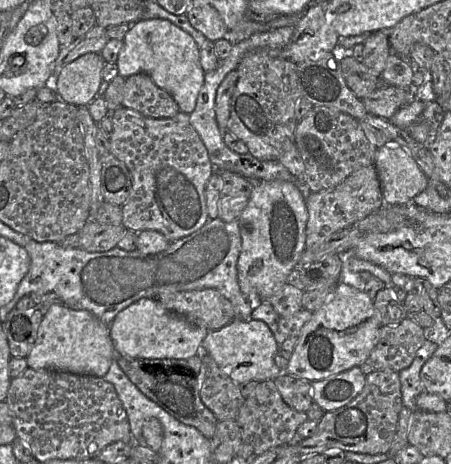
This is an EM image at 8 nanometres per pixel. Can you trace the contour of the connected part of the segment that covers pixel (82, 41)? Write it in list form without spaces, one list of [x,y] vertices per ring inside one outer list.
[[[96,25],[88,31],[85,36],[75,39],[68,46],[61,47],[58,58],[54,64],[53,77],[57,77],[67,64],[86,53],[100,54],[109,40],[107,29]]]

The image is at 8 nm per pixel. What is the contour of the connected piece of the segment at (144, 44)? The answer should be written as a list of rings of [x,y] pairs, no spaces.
[[[153,18],[137,21],[129,27],[116,65],[123,78],[145,73],[154,83],[168,92],[180,112],[190,114],[204,84],[205,72],[200,62],[200,50],[190,34],[168,20]]]

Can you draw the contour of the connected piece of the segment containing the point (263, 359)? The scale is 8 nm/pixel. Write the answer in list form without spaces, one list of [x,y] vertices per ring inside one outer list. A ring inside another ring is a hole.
[[[233,319],[220,329],[209,331],[204,338],[201,349],[209,355],[220,369],[235,383],[247,381],[274,380],[281,373],[275,362],[279,346],[268,325],[261,320]]]

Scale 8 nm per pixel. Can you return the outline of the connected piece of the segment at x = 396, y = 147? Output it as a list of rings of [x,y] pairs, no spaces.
[[[397,143],[378,148],[375,167],[387,205],[411,203],[429,184],[411,154]]]

